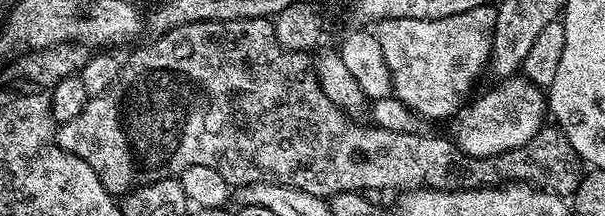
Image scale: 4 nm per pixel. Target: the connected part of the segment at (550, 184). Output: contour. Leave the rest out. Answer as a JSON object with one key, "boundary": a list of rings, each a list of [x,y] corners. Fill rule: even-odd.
{"boundary":[[[269,18],[238,19],[237,21],[203,21],[202,23],[186,23],[177,29],[169,29],[159,34],[157,41],[136,49],[120,66],[116,81],[97,97],[89,97],[88,102],[65,125],[56,129],[56,144],[70,155],[82,159],[98,175],[102,187],[113,195],[123,195],[140,185],[149,185],[160,181],[163,177],[176,177],[186,167],[210,167],[228,181],[229,186],[253,185],[259,181],[269,181],[275,185],[289,185],[298,191],[306,191],[315,197],[325,199],[339,193],[364,193],[368,189],[396,189],[395,191],[411,191],[413,189],[441,189],[442,191],[458,191],[459,189],[496,189],[500,185],[530,185],[533,189],[541,189],[565,199],[571,198],[576,192],[582,176],[582,162],[579,155],[570,147],[566,135],[559,127],[541,127],[522,147],[514,151],[502,151],[489,157],[468,157],[456,145],[455,140],[444,137],[424,137],[420,133],[407,135],[385,135],[375,128],[362,129],[358,125],[347,123],[345,114],[330,99],[326,99],[326,91],[316,78],[314,61],[308,53],[292,53],[284,49],[276,41],[276,26]]]}

